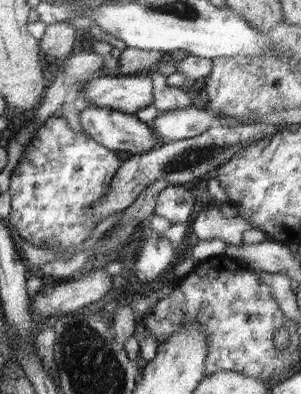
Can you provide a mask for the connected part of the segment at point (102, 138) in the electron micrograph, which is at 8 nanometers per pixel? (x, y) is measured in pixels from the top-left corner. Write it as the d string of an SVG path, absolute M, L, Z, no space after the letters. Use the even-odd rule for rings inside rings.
M88 106L80 111L79 117L89 136L122 155L142 154L163 144L152 128L141 122L136 114Z

